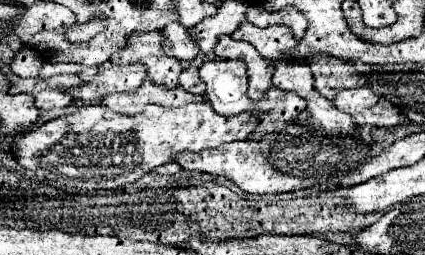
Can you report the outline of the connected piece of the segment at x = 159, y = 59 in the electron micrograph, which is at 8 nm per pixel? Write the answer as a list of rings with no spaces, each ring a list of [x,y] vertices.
[[[144,32],[144,34],[132,34],[128,38],[128,44],[112,54],[114,64],[126,64],[126,62],[142,62],[148,66],[148,78],[158,86],[172,86],[178,82],[178,76],[182,72],[182,62],[176,58],[166,56],[162,46],[162,32]]]

